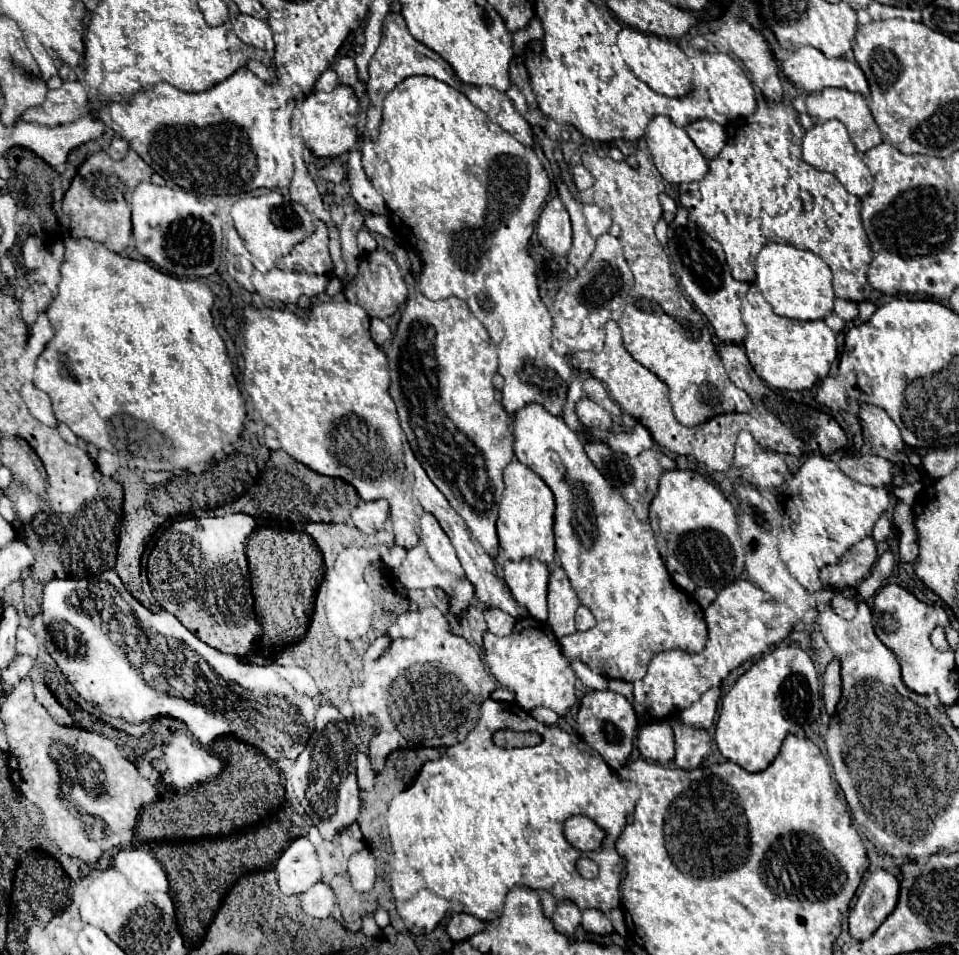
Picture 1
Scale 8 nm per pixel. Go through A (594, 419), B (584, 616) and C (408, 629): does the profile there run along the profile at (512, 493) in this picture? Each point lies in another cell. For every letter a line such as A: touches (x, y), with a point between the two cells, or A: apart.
A: apart
B: apart
C: apart

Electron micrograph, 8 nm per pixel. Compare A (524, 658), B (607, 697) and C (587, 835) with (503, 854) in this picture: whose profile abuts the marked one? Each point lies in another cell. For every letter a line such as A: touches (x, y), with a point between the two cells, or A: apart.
A: touches (521, 707)
B: touches (595, 750)
C: touches (594, 823)

